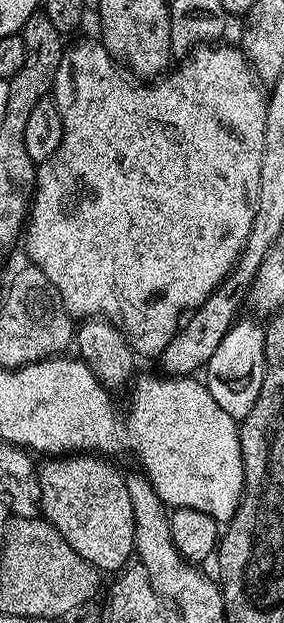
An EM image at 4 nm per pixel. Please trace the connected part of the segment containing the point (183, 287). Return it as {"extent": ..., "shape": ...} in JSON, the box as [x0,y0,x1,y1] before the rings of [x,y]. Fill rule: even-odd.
{"extent":[22,37,268,358],"shape":[[[92,37],[86,38],[85,41],[76,41],[73,45],[71,42],[67,46],[64,61],[58,63],[51,96],[55,98],[57,109],[61,113],[62,141],[54,155],[40,163],[36,170],[36,187],[26,218],[26,228],[22,233],[22,245],[24,241],[25,247],[28,248],[27,260],[40,268],[50,283],[58,289],[66,311],[73,318],[107,319],[122,327],[123,332],[130,338],[134,354],[145,353],[146,356],[155,358],[176,334],[182,321],[180,313],[187,314],[203,304],[212,290],[223,284],[224,278],[235,267],[243,251],[256,214],[258,175],[262,171],[262,147],[268,103],[265,90],[258,84],[258,78],[253,73],[248,58],[239,48],[231,49],[228,45],[222,45],[223,43],[201,44],[179,62],[180,66],[176,70],[173,68],[165,72],[151,83],[132,85],[133,78],[124,77],[125,70],[117,64],[103,41]]]}

